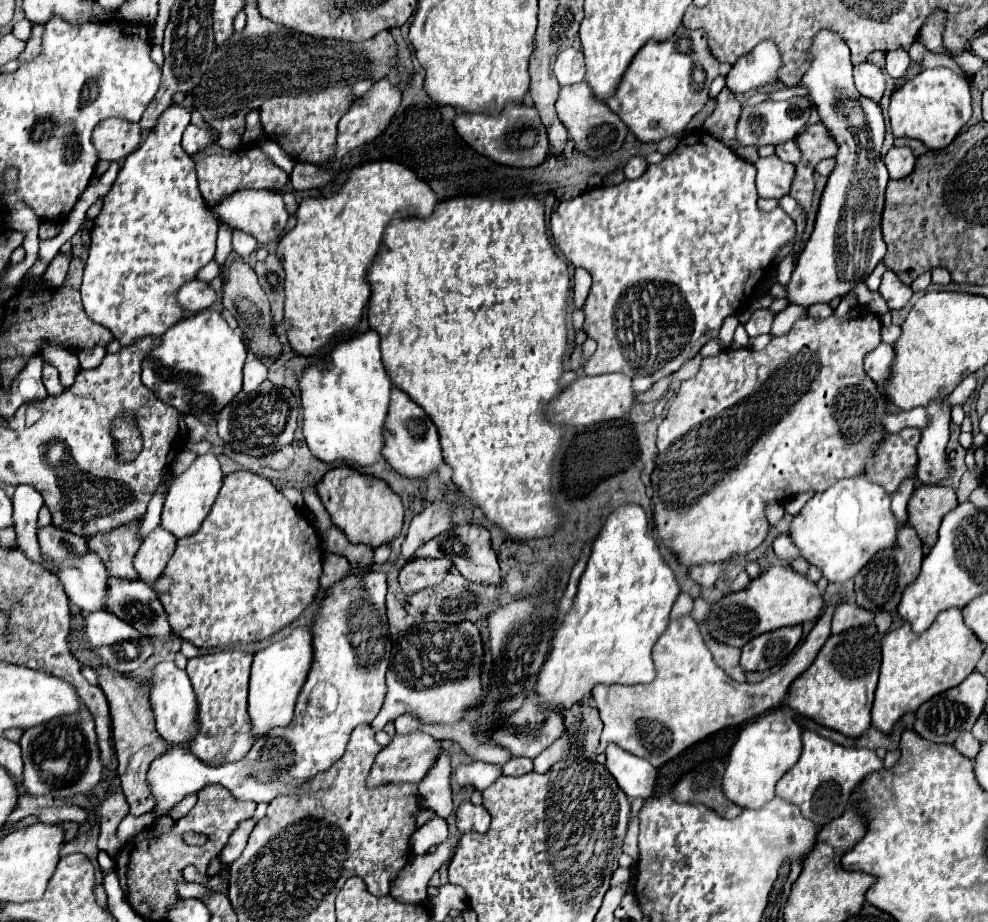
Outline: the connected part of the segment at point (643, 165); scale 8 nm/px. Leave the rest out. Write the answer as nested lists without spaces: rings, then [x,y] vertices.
[[[631,158],[625,166],[625,178],[639,178],[645,170],[647,170],[647,162],[645,158]]]

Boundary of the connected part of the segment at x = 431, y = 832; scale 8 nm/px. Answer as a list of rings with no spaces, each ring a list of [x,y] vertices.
[[[433,816],[421,828],[417,828],[411,836],[413,854],[425,854],[431,846],[447,840],[447,822],[441,816]]]

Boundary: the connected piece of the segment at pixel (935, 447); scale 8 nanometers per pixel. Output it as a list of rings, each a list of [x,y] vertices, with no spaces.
[[[933,400],[927,406],[931,424],[923,428],[921,442],[917,446],[919,464],[917,478],[921,484],[941,484],[953,474],[953,466],[947,460],[945,448],[949,442],[949,410],[943,406],[943,400]]]

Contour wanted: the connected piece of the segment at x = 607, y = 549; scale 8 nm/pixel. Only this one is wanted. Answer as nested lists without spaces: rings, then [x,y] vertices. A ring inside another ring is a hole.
[[[637,504],[619,506],[605,520],[587,562],[587,568],[579,580],[571,610],[565,614],[555,638],[553,648],[539,672],[535,702],[543,710],[569,710],[591,696],[597,684],[641,684],[655,678],[655,666],[651,660],[651,648],[657,638],[669,626],[669,612],[679,596],[679,584],[675,574],[661,558],[657,540],[651,536],[645,510]]]

